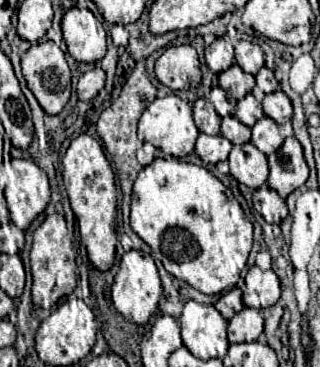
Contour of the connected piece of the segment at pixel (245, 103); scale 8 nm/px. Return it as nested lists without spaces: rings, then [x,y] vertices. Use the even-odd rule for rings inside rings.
[[[246,95],[244,99],[238,101],[238,109],[236,109],[236,119],[242,121],[244,125],[248,127],[254,127],[254,123],[258,119],[264,117],[264,111],[262,111],[262,103],[254,99],[254,95]]]

